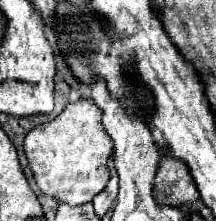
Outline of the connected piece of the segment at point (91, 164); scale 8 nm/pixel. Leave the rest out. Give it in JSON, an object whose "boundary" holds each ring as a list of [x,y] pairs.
{"boundary":[[[81,97],[51,121],[37,125],[25,137],[25,153],[41,193],[51,195],[59,203],[83,205],[93,201],[109,183],[109,159],[113,159],[113,141],[101,123],[101,109]]]}

